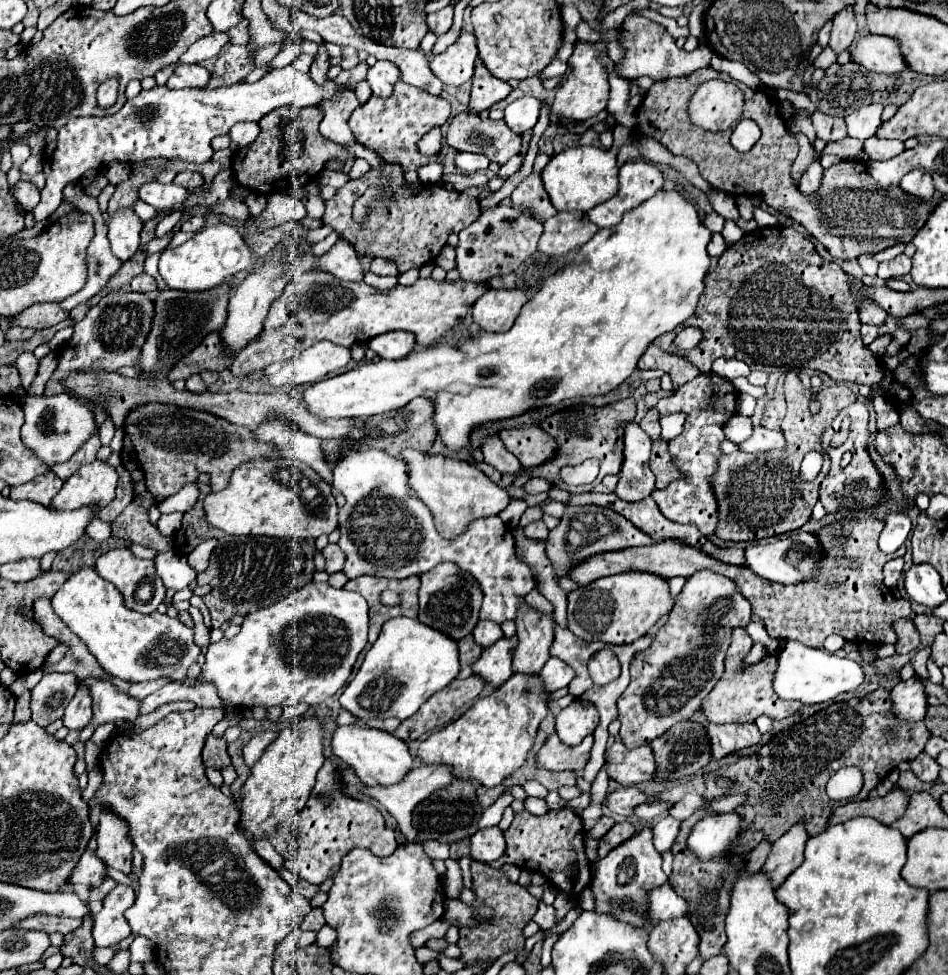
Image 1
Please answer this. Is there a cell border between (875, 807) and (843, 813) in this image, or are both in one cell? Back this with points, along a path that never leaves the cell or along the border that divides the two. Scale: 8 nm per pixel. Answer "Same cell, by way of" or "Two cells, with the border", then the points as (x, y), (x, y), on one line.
Same cell, by way of (859, 810)

